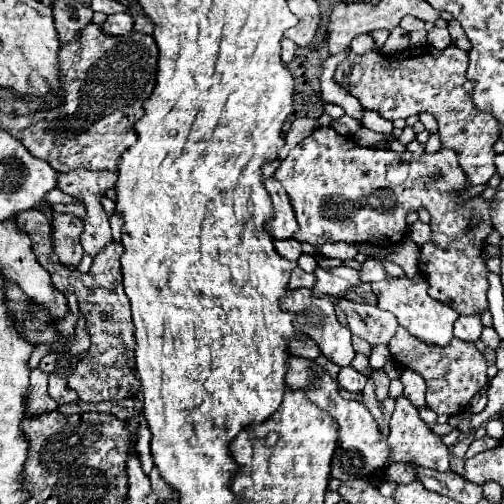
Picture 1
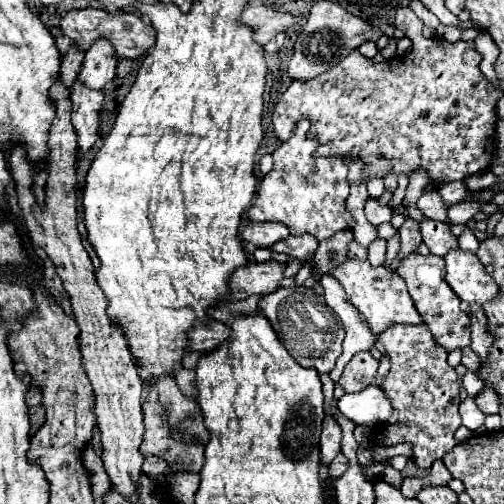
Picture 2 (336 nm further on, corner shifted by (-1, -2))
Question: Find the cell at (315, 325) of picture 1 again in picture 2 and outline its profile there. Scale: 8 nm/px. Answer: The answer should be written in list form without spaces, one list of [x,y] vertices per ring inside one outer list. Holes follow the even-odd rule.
[[[308,287],[276,289],[272,295],[262,297],[258,307],[268,317],[272,329],[294,361],[298,361],[302,367],[314,367],[318,373],[328,373],[334,367],[338,355],[342,353],[344,325],[340,317],[326,305],[322,295],[316,295]]]

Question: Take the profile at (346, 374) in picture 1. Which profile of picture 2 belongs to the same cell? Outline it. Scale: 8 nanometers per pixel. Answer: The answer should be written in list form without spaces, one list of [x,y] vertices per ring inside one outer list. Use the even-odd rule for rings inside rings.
[[[326,415],[322,423],[322,433],[320,433],[320,465],[322,467],[328,467],[332,459],[338,455],[340,439],[342,439],[340,425],[330,415]]]

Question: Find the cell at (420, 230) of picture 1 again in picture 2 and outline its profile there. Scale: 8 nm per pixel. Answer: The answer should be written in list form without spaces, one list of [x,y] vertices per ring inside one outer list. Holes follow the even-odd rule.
[[[463,201],[454,204],[447,210],[448,218],[451,224],[466,224],[471,220],[482,208],[485,202]]]

